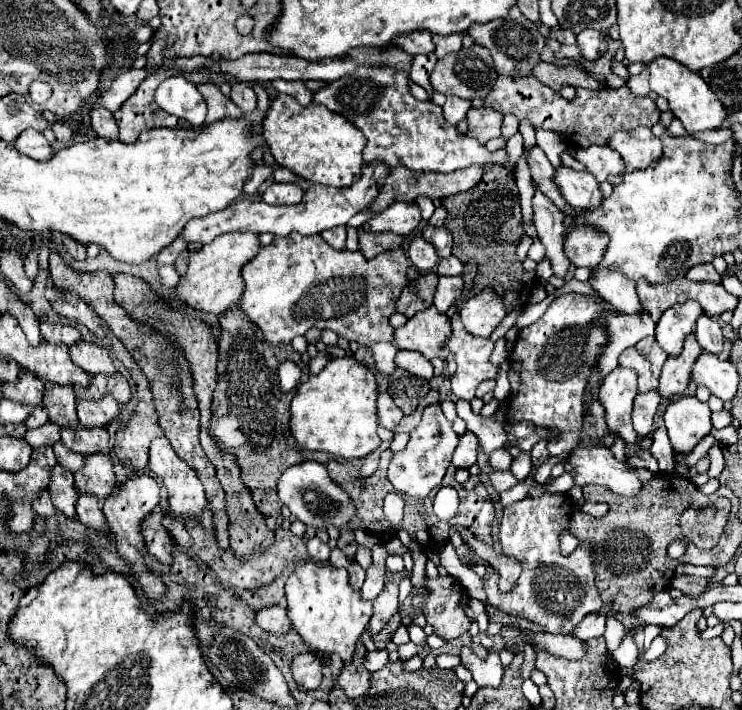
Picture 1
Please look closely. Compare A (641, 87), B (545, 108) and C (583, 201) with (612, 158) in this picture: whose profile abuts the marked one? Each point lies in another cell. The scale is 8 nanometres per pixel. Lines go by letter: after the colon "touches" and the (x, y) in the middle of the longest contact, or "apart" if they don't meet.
A: apart
B: touches (593, 145)
C: touches (594, 176)

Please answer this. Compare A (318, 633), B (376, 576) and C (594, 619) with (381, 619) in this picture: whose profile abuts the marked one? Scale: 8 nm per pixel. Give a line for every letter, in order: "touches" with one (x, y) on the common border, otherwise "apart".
A: touches (370, 615)
B: touches (379, 594)
C: apart

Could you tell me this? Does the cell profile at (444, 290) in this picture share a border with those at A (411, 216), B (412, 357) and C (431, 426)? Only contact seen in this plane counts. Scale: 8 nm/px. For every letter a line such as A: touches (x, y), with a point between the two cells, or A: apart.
A: apart
B: apart
C: apart

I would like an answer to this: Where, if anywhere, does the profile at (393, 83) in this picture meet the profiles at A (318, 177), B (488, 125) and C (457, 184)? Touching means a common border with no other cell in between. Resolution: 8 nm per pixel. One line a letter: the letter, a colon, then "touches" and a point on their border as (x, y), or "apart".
A: touches (347, 121)
B: touches (474, 138)
C: touches (435, 171)

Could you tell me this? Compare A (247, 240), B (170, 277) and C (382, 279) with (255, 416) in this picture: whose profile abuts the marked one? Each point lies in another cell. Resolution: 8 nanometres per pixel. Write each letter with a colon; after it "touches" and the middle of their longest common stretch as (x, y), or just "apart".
A: touches (227, 308)
B: apart
C: touches (259, 328)

